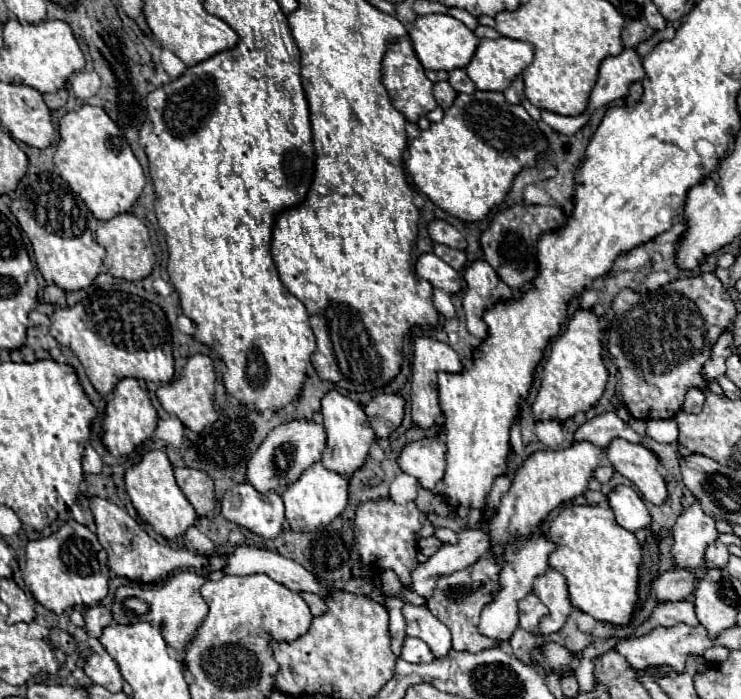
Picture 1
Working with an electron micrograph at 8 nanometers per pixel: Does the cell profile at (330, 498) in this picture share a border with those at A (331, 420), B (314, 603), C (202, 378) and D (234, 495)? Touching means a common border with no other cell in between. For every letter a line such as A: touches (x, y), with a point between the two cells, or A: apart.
A: touches (333, 470)
B: apart
C: apart
D: touches (284, 510)

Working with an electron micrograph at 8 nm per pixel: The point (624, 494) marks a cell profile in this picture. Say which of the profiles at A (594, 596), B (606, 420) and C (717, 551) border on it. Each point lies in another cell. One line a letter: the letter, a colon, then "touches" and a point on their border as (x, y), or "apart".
A: touches (618, 523)
B: apart
C: apart

